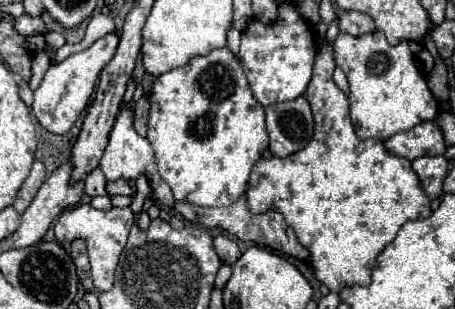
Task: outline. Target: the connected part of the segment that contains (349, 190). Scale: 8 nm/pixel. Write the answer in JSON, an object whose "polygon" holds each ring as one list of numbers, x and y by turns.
{"polygon":[[320,42,316,50,316,62,312,80,306,90,306,98,314,114,314,136,308,146,288,158,262,158,256,162,250,174,248,188,248,208,254,214,266,212,270,206,276,206,284,220,294,228,298,242,310,252,308,264,314,270,316,278,330,288,330,292,340,292,346,286,370,284,370,272,376,266,376,256,390,244,398,230,410,220,422,220,432,214,430,198,418,184,410,160,392,156,384,144,376,138,358,138,348,114,346,94,332,82,332,72,336,64,332,58,332,46]]}

